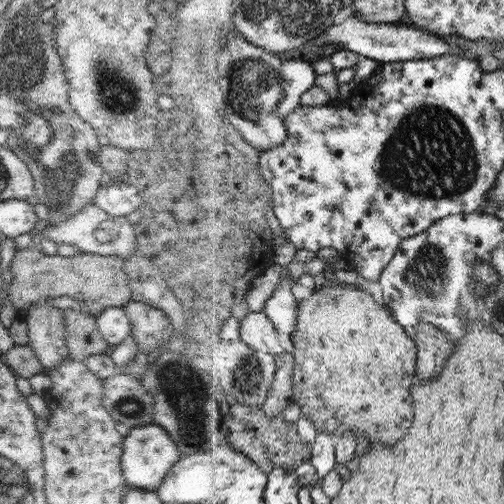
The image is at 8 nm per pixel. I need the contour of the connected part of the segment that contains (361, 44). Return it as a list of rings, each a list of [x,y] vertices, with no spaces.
[[[351,15],[343,23],[333,26],[318,40],[319,46],[324,44],[342,44],[344,49],[357,52],[361,56],[372,58],[377,62],[391,63],[424,58],[438,58],[444,55],[459,55],[457,46],[450,44],[446,37],[424,30],[408,20],[402,23],[369,23],[360,16]]]

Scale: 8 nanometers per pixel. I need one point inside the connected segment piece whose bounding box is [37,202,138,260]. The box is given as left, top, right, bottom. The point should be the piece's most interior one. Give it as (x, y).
(93, 231)

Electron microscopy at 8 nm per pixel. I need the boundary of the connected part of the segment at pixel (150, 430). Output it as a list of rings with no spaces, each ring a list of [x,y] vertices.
[[[150,423],[132,427],[124,439],[121,454],[121,468],[128,487],[156,491],[182,456],[178,450],[171,436],[160,425]]]

